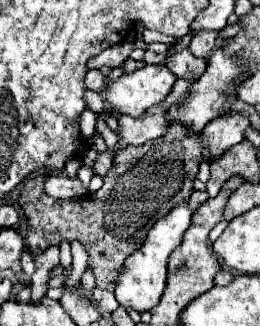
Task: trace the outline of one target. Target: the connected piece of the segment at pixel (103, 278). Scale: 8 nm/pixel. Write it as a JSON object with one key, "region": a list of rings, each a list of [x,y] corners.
{"region":[[[172,123],[168,131],[146,143],[144,147],[122,149],[110,171],[104,177],[104,185],[96,193],[88,193],[78,201],[54,199],[44,191],[48,173],[26,179],[18,207],[28,219],[26,241],[32,255],[44,253],[52,245],[66,241],[78,241],[88,251],[88,269],[94,273],[96,287],[114,291],[116,277],[124,269],[124,261],[144,243],[150,227],[166,217],[176,205],[188,201],[192,195],[192,181],[198,173],[196,157],[200,157],[200,145],[196,143],[200,133],[190,133],[180,123]]]}

